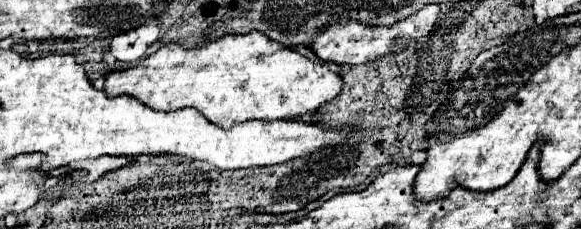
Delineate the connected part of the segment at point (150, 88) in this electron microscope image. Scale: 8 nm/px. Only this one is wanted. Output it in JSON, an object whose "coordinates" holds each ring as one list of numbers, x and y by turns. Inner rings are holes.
{"coordinates":[[251,31,245,35,223,35,195,49,167,43,135,67,109,71,103,91,109,97,129,93,157,111,193,107,221,129,231,129,249,119,269,123,315,113,333,101,341,89,343,77,329,63,283,47,259,31]]}

